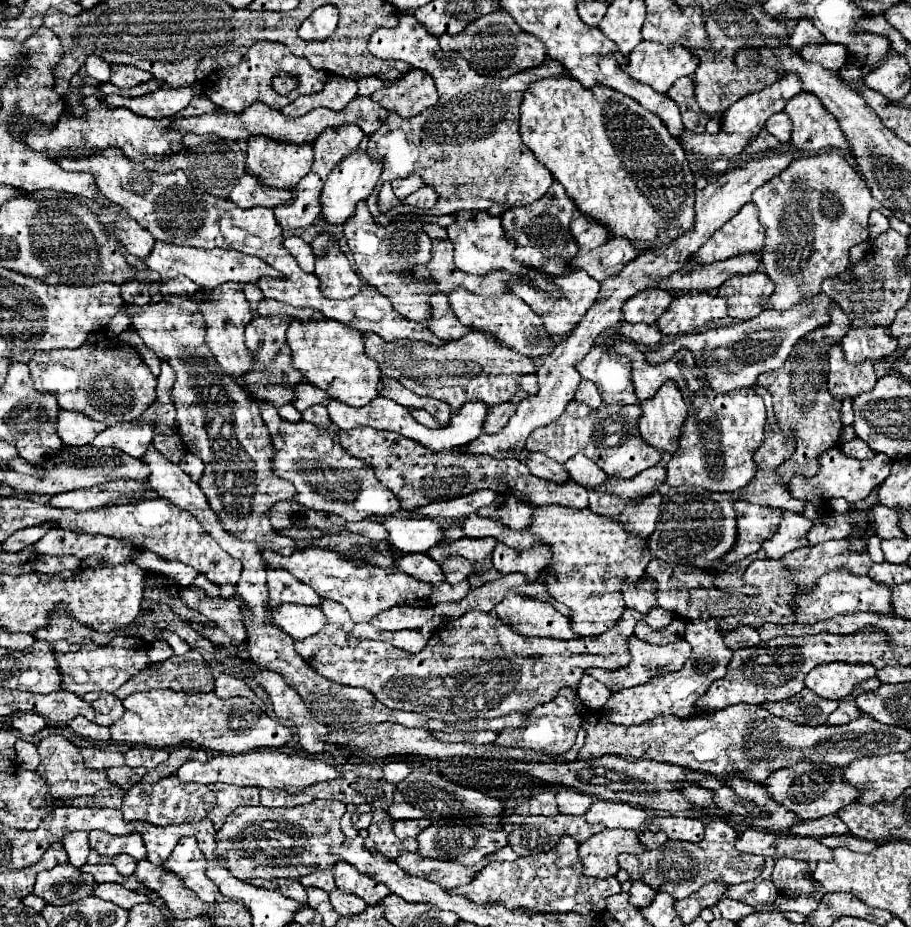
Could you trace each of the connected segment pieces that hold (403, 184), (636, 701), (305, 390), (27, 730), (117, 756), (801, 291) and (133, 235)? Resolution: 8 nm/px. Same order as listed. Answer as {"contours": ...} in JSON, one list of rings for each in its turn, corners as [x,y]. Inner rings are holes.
{"contours":[[[[413,173],[413,175],[405,177],[405,179],[393,179],[393,181],[391,181],[391,185],[393,185],[395,195],[397,195],[399,199],[405,199],[405,197],[407,197],[407,195],[411,195],[413,191],[421,189],[421,187],[425,185],[425,181],[423,181],[417,173]]],[[[689,621],[685,631],[685,641],[693,647],[693,653],[683,665],[683,669],[649,679],[647,683],[637,687],[619,689],[611,693],[609,701],[601,709],[603,717],[607,717],[607,721],[613,721],[615,725],[639,725],[641,721],[667,713],[683,719],[697,715],[697,707],[695,707],[697,699],[705,695],[705,691],[715,679],[721,679],[727,673],[727,663],[731,661],[733,651],[723,643],[723,635],[715,621]]],[[[301,383],[297,387],[297,397],[295,397],[295,407],[299,411],[305,411],[311,405],[325,405],[325,401],[329,401],[327,393],[321,393],[321,389],[317,389],[311,383]]],[[[15,713],[11,717],[11,725],[23,737],[29,737],[29,735],[35,735],[39,729],[43,729],[47,725],[47,721],[41,715],[35,715],[35,713]]],[[[83,747],[81,755],[85,759],[85,765],[89,769],[95,769],[95,771],[103,771],[103,769],[109,769],[109,767],[125,763],[123,753],[117,753],[117,751],[101,751],[101,749]]],[[[835,151],[793,159],[781,175],[753,193],[753,203],[759,209],[759,221],[765,229],[761,263],[775,283],[775,291],[769,297],[759,299],[763,309],[793,309],[815,297],[821,291],[821,281],[825,277],[847,271],[851,247],[867,241],[869,213],[879,209],[888,218],[894,216],[893,211],[873,199],[861,175]],[[827,191],[835,193],[843,205],[843,213],[837,219],[825,217],[819,209],[819,201]]],[[[119,215],[119,219],[113,221],[111,227],[113,227],[113,235],[127,247],[131,255],[143,257],[145,253],[149,253],[149,249],[153,249],[153,243],[155,243],[153,235],[131,217]]]]}

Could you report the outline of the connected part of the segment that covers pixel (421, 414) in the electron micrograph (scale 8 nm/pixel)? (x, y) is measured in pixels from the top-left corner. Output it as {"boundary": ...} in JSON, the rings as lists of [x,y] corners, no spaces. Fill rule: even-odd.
{"boundary":[[[409,409],[409,413],[413,415],[413,419],[415,419],[417,423],[421,423],[421,425],[425,425],[425,427],[429,427],[429,429],[435,429],[435,427],[439,429],[439,427],[441,427],[425,409]]]}

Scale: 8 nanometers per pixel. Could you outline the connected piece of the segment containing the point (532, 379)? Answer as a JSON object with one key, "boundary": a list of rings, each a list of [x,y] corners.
{"boundary":[[[519,375],[519,389],[523,389],[527,395],[535,395],[537,393],[537,377],[535,375]]]}

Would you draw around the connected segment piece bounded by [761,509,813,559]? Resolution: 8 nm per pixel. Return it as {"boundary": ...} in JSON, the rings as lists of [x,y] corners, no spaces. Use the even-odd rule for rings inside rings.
{"boundary":[[[785,509],[775,535],[771,539],[765,539],[761,543],[761,549],[767,553],[769,559],[781,559],[791,551],[809,545],[807,533],[811,527],[813,527],[811,519],[803,517],[801,513]]]}

